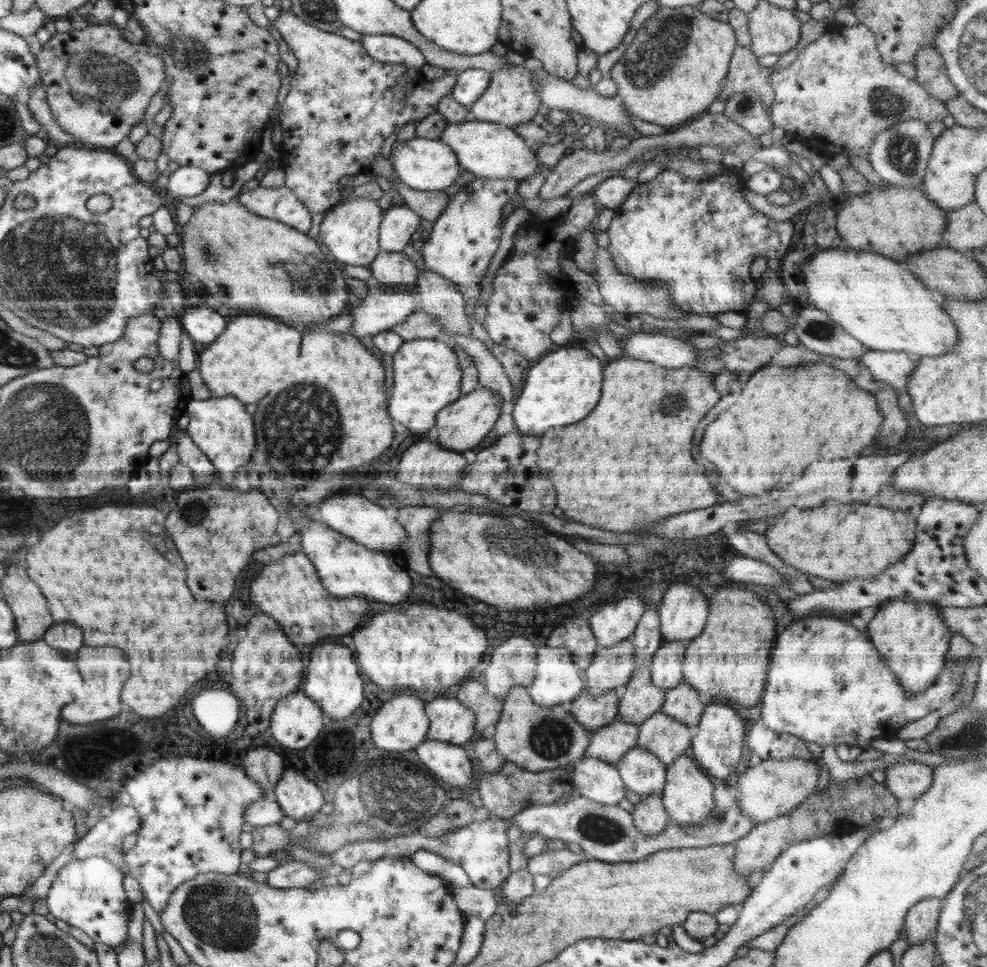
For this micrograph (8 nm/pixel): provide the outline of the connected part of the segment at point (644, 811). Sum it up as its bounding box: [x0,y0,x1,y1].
[630,796,669,837]

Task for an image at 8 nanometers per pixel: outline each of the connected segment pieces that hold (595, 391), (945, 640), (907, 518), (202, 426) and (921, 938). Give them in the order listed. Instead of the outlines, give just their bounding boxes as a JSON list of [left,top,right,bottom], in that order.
[[512,346,602,436],[867,599,952,694],[765,502,916,582],[186,395,254,482],[903,898,942,946]]

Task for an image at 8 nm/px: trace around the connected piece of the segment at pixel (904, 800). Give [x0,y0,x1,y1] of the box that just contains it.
[884,762,933,816]

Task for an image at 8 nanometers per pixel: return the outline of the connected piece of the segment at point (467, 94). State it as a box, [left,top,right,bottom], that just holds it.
[451,69,491,107]

